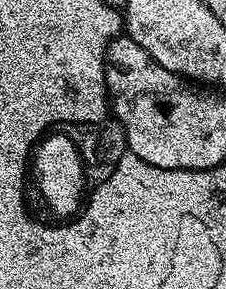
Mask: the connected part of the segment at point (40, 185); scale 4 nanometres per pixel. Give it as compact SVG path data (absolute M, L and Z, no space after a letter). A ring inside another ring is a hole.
M59 121L50 127L45 133L41 133L41 137L37 137L35 146L32 148L32 154L34 156L39 155L39 163L31 161L28 162L27 165L27 175L29 176L30 182L31 179L35 182L32 187L31 184L29 187L29 214L33 221L50 226L60 220L58 219L59 215L67 214L71 207L75 207L74 209L82 208L87 200L90 199L86 173L83 171L71 171L70 163L71 154L74 153L75 147L79 151L86 147L87 131L88 128L86 126L77 125L73 121Z

